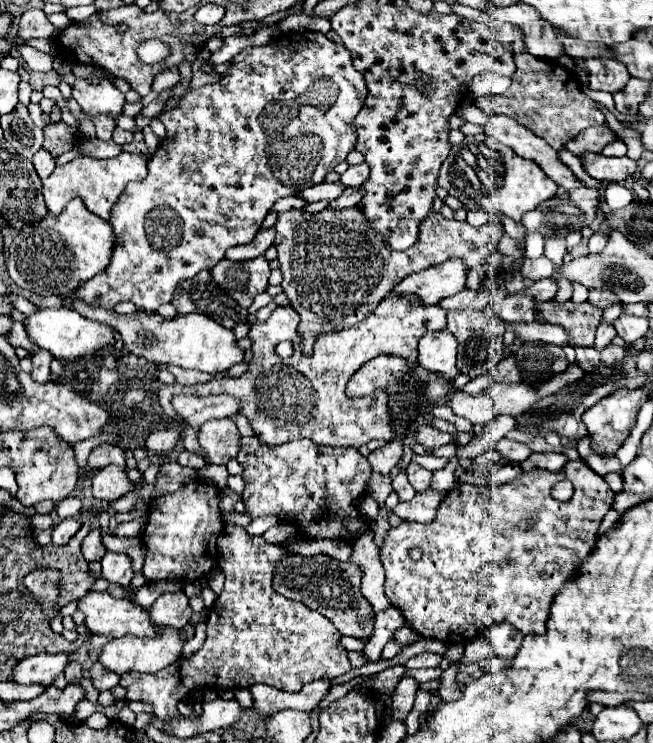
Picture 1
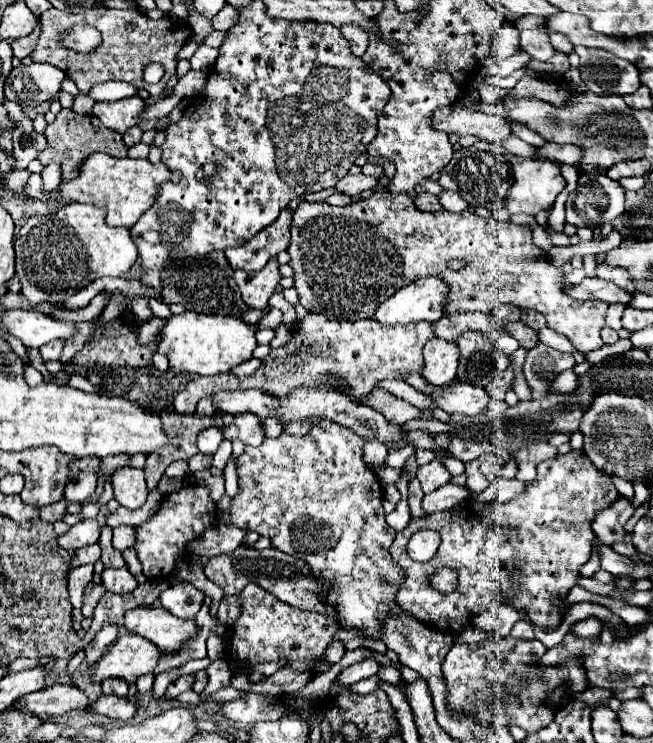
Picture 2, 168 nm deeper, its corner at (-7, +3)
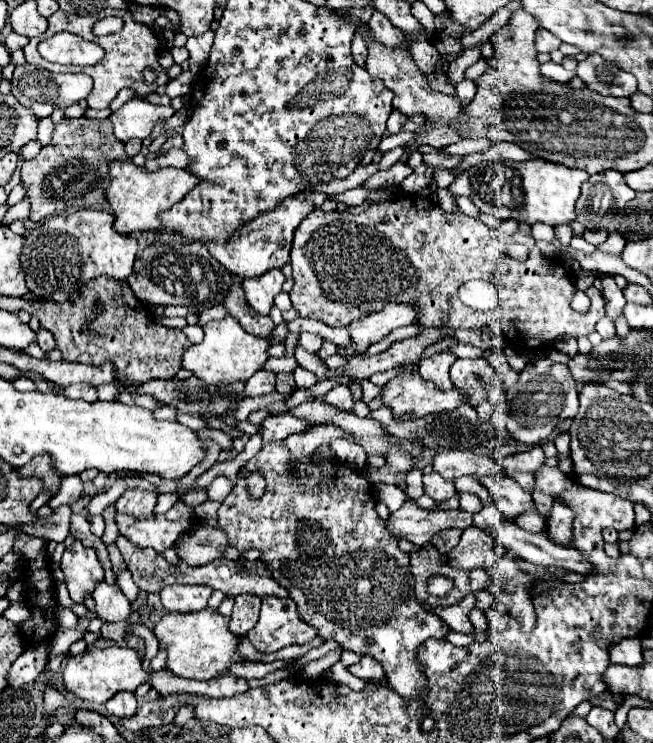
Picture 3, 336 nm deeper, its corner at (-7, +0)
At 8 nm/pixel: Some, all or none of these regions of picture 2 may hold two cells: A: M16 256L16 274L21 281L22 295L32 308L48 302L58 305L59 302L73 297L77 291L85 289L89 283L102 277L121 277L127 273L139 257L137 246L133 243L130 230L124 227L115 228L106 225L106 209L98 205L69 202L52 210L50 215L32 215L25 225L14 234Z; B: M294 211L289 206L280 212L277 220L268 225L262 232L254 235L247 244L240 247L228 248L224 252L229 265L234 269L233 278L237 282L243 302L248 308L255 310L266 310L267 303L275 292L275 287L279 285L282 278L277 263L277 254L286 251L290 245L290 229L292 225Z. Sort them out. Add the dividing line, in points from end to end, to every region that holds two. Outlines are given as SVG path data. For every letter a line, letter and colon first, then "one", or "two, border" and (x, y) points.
A: one
B: two, border (276, 257), (273, 256), (260, 269), (255, 271), (234, 270)

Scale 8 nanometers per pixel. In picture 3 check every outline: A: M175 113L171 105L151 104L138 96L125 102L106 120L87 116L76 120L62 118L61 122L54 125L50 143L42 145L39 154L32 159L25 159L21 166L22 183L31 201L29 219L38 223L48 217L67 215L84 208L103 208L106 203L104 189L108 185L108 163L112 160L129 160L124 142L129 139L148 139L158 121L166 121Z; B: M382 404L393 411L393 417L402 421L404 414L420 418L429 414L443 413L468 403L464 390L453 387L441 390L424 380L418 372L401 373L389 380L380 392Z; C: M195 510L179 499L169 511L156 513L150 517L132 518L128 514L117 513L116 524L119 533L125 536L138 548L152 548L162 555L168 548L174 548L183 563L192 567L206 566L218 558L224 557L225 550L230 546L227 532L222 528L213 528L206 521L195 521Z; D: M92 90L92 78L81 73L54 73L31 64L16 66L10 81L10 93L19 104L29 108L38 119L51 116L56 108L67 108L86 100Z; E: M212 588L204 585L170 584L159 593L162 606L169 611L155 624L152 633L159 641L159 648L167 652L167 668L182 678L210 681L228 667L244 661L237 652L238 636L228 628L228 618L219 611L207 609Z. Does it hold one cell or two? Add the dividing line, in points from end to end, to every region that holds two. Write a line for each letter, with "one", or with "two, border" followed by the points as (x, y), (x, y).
A: two, border (108, 118), (114, 135), (123, 142)
B: one
C: two, border (196, 521), (174, 542), (174, 547)
D: one
E: two, border (206, 609), (184, 613), (178, 611), (169, 612)

